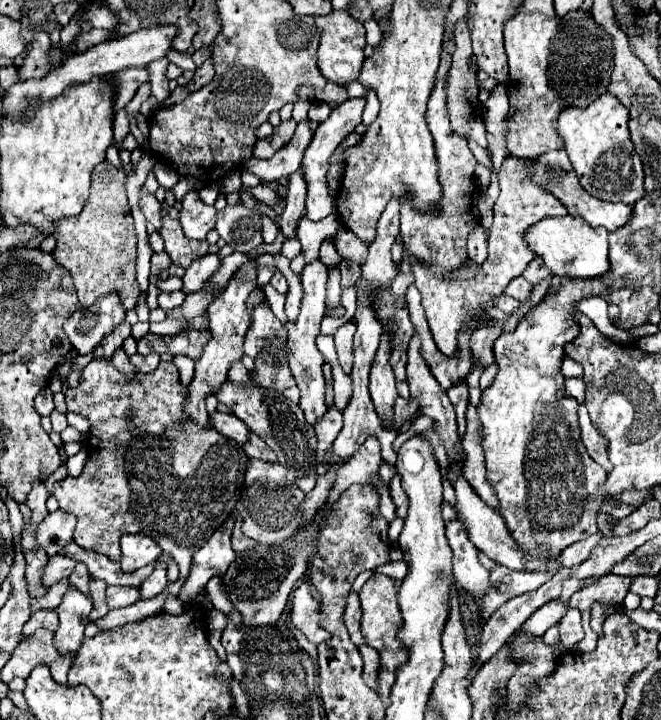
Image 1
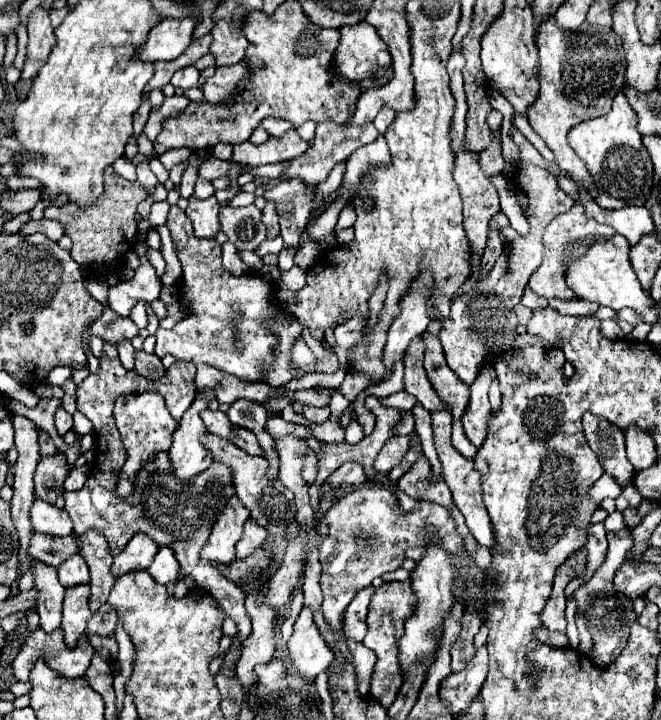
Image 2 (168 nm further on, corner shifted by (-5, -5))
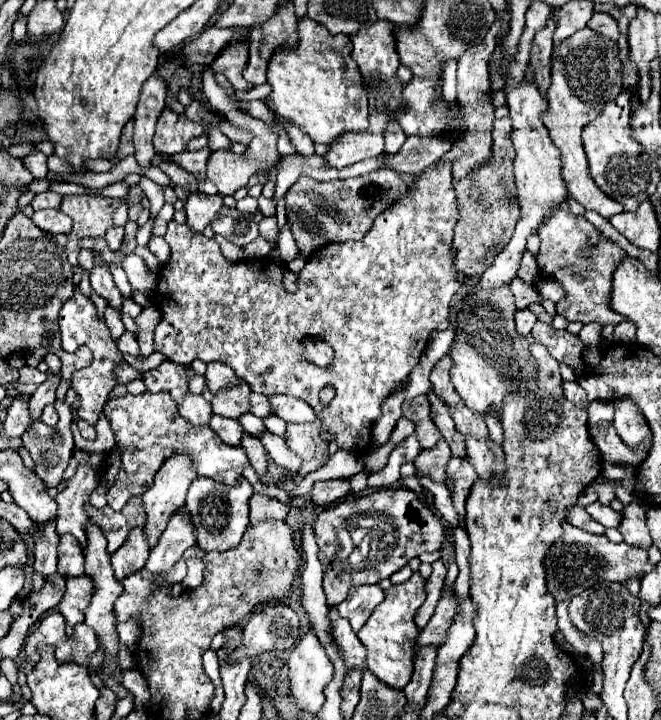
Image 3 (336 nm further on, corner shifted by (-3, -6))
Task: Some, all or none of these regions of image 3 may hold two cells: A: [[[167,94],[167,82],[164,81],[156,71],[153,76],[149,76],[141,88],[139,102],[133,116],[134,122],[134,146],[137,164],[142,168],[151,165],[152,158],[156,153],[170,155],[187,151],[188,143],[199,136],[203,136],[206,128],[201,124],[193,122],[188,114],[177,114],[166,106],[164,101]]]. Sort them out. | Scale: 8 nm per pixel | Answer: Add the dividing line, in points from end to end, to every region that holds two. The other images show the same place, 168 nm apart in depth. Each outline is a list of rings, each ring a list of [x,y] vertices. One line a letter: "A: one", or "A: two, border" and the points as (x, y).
A: two, border (166, 106), (159, 115), (152, 136), (152, 144), (156, 152)

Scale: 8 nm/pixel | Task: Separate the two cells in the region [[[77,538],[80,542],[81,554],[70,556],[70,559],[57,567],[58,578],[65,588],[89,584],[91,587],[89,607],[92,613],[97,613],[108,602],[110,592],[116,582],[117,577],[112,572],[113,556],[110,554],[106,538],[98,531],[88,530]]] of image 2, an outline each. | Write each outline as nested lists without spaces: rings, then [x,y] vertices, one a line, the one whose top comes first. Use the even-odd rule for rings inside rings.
[[[88,530],[77,538],[91,577],[89,607],[92,613],[97,613],[108,602],[116,582],[117,577],[112,572],[113,556],[110,554],[106,538],[98,531]]]
[[[81,554],[70,556],[70,559],[57,567],[60,584],[65,588],[86,585],[90,582],[89,569]]]

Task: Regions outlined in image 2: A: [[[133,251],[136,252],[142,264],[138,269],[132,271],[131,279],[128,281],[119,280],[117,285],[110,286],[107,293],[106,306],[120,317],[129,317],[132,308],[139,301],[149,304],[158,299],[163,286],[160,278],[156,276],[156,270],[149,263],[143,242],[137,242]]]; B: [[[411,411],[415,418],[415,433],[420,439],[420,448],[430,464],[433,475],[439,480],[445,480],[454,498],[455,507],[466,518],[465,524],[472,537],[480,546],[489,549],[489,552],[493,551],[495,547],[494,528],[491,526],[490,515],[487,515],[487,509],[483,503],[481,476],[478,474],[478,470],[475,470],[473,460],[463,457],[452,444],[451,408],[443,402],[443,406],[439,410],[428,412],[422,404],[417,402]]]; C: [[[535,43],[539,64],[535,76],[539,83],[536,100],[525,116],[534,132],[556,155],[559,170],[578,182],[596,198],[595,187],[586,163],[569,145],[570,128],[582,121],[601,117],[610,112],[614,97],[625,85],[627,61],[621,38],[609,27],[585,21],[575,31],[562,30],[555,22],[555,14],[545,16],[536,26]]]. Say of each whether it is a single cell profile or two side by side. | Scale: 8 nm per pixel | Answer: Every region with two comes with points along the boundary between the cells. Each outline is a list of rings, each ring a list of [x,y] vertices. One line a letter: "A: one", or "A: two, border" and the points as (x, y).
A: one
B: two, border (431, 412), (432, 442), (438, 461), (441, 464), (443, 479)
C: one

